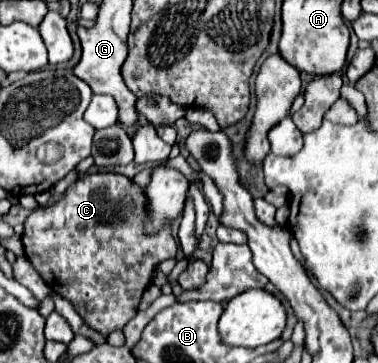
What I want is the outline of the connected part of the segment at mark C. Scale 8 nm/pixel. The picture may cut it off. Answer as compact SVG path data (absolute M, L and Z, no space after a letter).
M87 174L69 186L59 202L49 206L39 206L33 196L23 196L19 202L33 210L25 220L23 230L23 248L27 260L55 294L67 298L79 316L105 336L117 328L123 328L135 316L135 306L139 304L145 288L151 284L151 272L155 266L167 258L175 258L177 242L171 236L171 226L163 228L155 236L143 234L143 188L135 186L121 174Z

